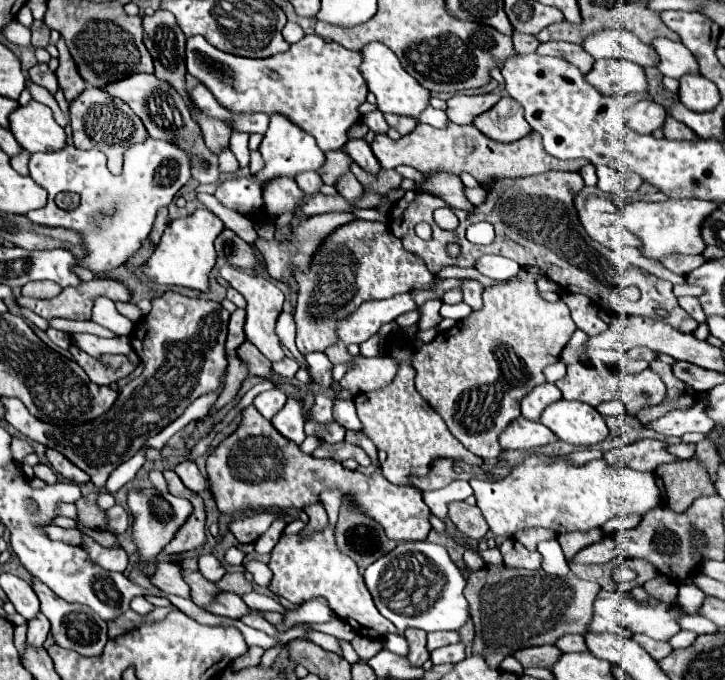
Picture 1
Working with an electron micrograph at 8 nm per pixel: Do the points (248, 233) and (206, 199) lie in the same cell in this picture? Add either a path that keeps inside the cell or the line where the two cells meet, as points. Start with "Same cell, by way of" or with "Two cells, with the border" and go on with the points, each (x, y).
Same cell, by way of (229, 217)

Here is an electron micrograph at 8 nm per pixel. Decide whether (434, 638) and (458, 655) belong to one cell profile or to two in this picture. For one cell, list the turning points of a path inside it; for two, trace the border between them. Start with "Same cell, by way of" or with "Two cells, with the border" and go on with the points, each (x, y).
Two cells, with the border (431, 652), (434, 651), (434, 649), (439, 649), (440, 647), (460, 642)

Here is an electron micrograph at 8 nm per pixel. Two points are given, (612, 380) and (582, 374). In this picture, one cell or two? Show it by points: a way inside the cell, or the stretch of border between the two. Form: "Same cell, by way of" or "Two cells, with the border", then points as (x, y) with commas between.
Same cell, by way of (597, 381)

